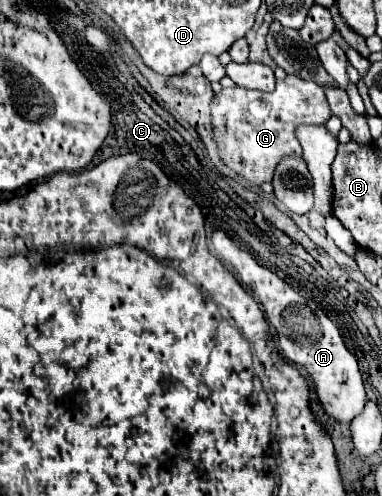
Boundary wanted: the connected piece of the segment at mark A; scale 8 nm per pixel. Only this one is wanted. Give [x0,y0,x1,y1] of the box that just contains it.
[212,230,366,424]

